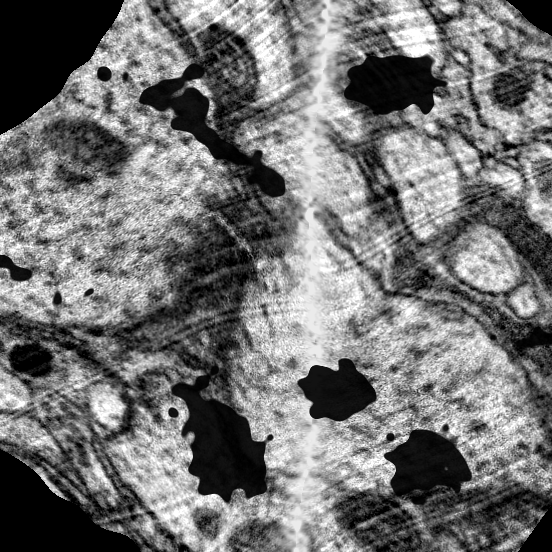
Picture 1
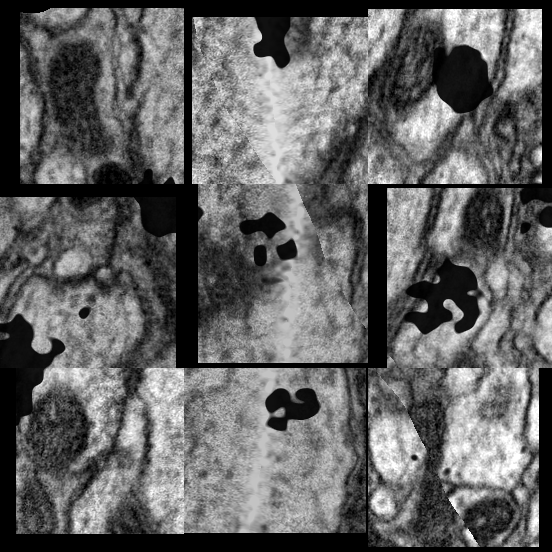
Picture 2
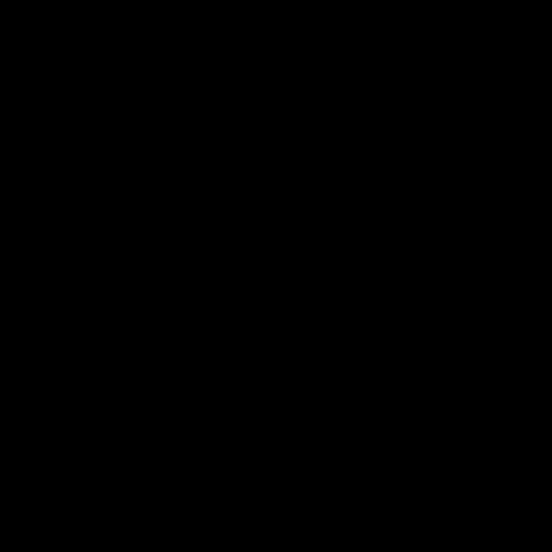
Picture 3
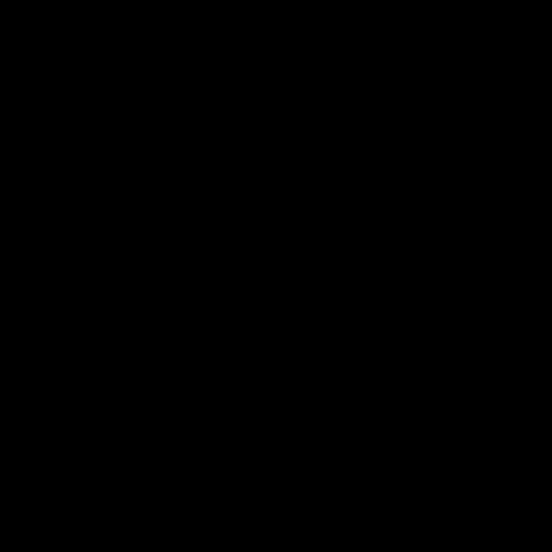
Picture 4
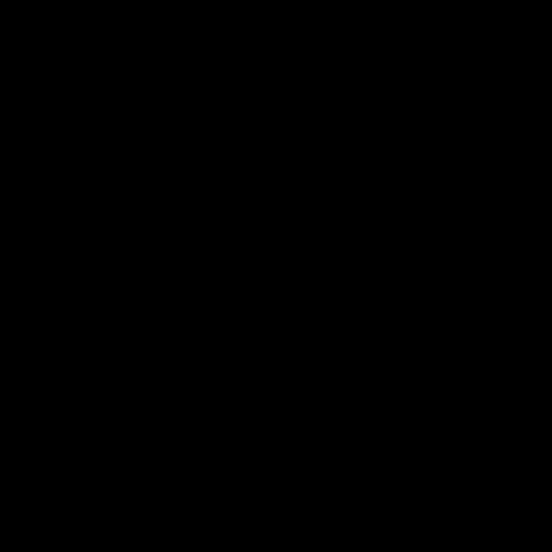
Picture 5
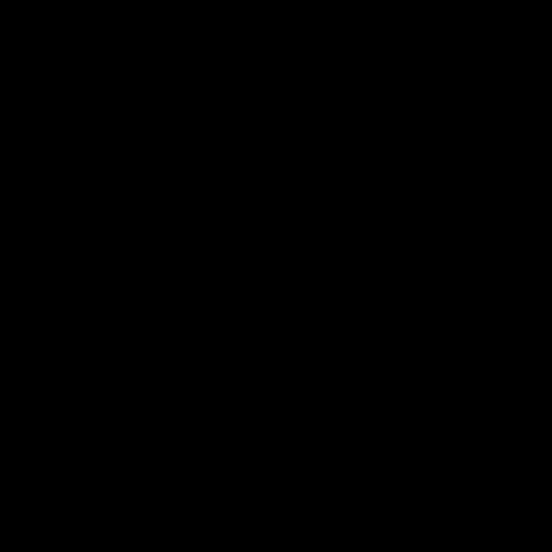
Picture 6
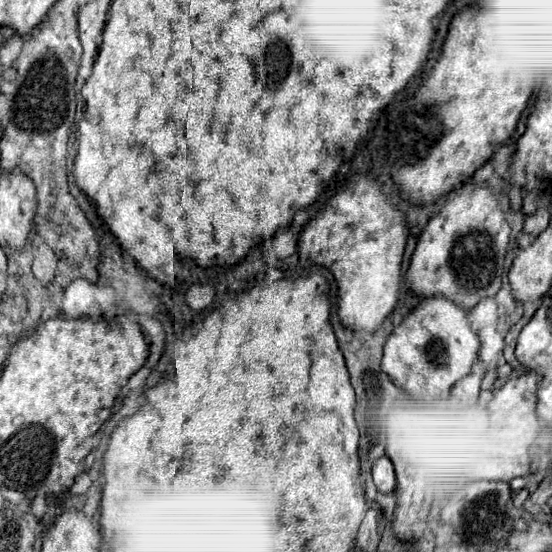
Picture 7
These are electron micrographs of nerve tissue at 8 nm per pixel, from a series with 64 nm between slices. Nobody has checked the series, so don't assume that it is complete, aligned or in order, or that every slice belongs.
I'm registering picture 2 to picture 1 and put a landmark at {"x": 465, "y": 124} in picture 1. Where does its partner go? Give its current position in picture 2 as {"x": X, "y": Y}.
{"x": 524, "y": 302}

